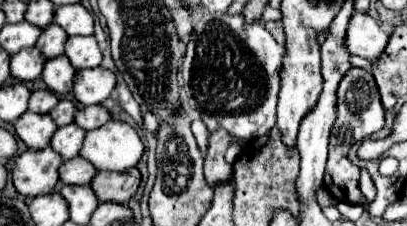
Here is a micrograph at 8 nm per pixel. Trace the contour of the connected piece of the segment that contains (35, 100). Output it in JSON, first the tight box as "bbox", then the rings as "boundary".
{"bbox":[29,90,59,114],"boundary":[[[35,90],[29,100],[29,110],[37,114],[49,114],[57,106],[59,98],[51,90]]]}

